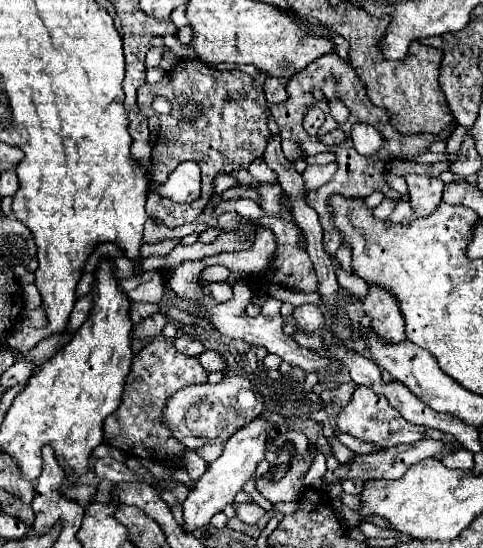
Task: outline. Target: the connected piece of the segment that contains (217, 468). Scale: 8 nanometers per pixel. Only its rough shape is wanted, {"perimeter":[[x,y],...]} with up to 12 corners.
{"perimeter":[[271,422],[237,430],[183,502],[195,532],[233,502],[265,458]]}

